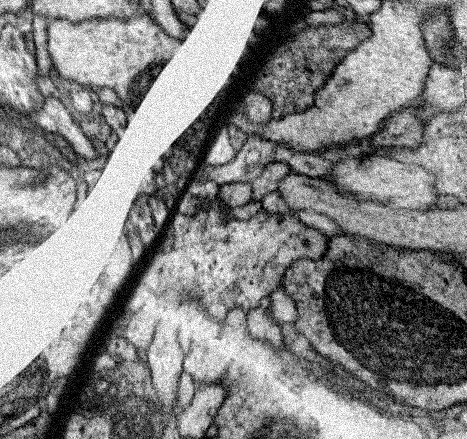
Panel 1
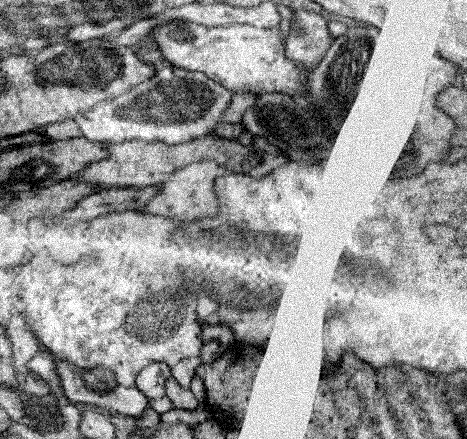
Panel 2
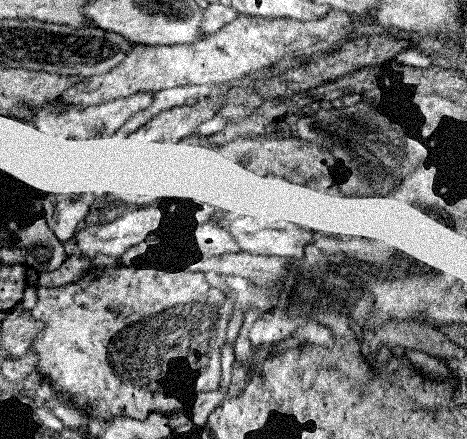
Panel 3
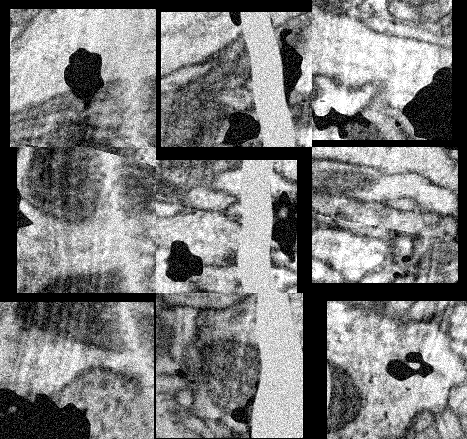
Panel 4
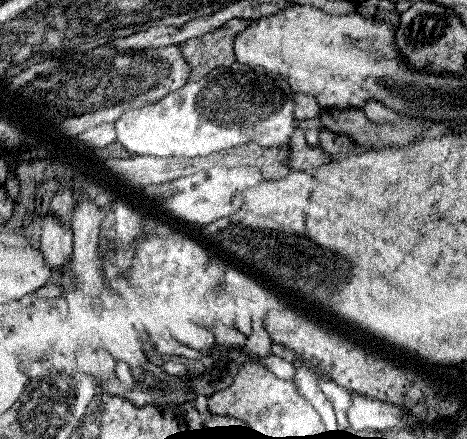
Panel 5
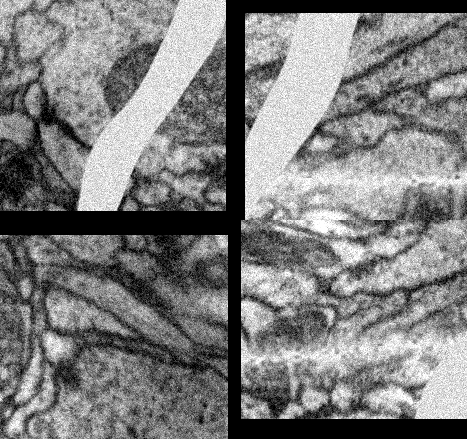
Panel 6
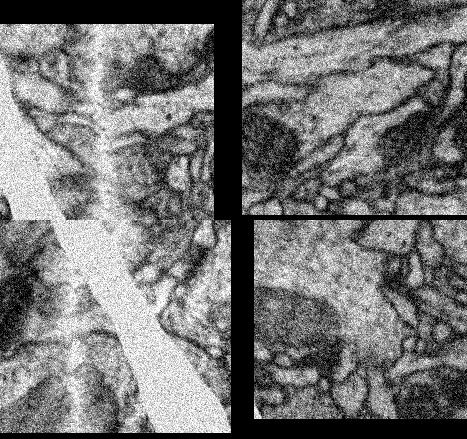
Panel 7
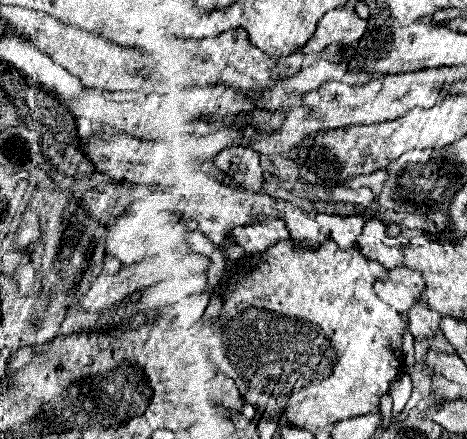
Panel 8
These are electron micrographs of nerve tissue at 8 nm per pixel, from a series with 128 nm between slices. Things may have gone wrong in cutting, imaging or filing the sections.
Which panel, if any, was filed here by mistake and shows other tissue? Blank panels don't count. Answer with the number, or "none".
none

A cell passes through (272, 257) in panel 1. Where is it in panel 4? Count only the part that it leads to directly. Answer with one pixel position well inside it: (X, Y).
(339, 376)

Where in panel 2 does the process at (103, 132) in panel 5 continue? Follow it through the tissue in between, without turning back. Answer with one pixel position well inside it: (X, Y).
(64, 130)

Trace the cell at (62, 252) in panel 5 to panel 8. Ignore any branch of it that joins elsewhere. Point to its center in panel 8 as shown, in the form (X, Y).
(462, 273)

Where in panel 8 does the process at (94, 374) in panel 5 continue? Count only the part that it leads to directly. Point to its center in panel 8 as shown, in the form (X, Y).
(423, 323)

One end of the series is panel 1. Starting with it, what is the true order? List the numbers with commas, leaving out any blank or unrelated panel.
1, 7, 8, 6, 3, 4, 2, 5

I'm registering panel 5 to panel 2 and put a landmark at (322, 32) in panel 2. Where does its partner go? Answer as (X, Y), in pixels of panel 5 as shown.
(389, 22)

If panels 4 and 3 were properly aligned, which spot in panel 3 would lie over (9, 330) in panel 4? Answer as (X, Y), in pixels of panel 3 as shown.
(417, 288)

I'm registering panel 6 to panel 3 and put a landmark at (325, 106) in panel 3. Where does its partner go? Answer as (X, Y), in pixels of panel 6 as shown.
(348, 138)

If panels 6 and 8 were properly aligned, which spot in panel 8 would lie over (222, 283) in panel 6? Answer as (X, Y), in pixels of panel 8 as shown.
(35, 270)

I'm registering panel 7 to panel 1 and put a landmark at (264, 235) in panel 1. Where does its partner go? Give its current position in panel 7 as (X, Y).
(194, 297)

